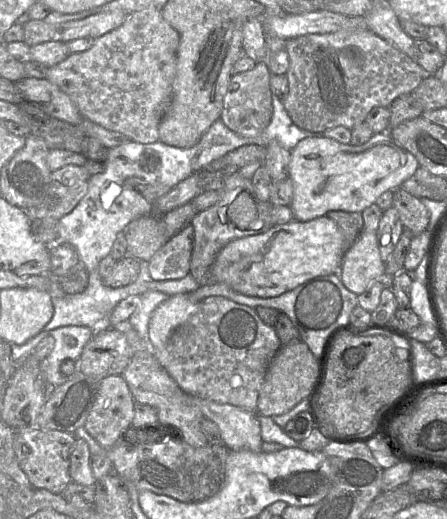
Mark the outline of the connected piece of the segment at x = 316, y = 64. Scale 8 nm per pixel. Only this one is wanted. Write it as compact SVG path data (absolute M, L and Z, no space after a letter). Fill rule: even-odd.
M370 30L335 31L306 34L286 41L289 56L286 72L289 91L283 104L292 121L300 128L314 133L344 126L349 129L365 122L374 107L390 107L399 96L415 90L427 73L418 63Z

